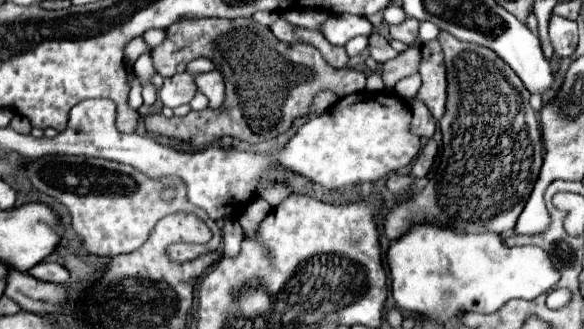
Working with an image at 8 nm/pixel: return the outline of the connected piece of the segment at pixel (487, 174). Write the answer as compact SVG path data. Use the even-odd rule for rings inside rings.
M440 31L438 41L446 55L448 69L448 103L446 115L440 119L440 129L444 135L442 143L442 161L434 173L436 181L430 181L420 193L410 201L396 205L384 223L384 233L388 239L400 239L414 225L436 225L446 227L458 233L504 233L514 229L518 215L522 213L534 183L542 167L542 135L540 123L534 109L530 107L530 93L522 85L520 77L504 63L494 51L458 41L454 35Z

